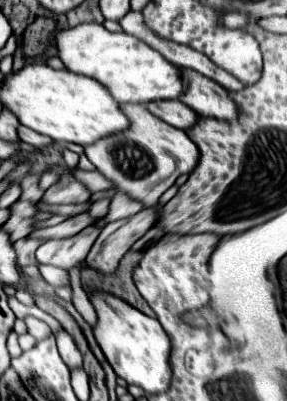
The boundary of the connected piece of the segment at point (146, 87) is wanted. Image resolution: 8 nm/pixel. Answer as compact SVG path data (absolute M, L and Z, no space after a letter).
M79 24L75 28L59 30L55 34L55 46L61 62L69 72L99 80L117 102L147 104L163 98L179 98L185 90L185 82L179 70L167 62L157 50L125 32L113 34L101 24Z

